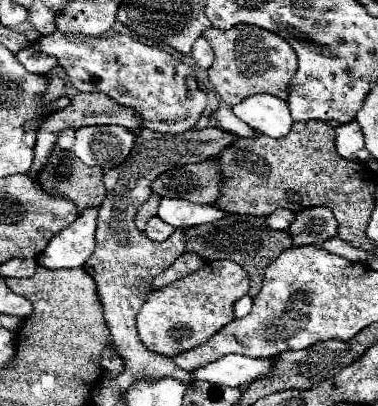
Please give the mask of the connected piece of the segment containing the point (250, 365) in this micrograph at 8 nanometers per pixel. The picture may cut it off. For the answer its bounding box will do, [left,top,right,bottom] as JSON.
[190,354,270,386]

